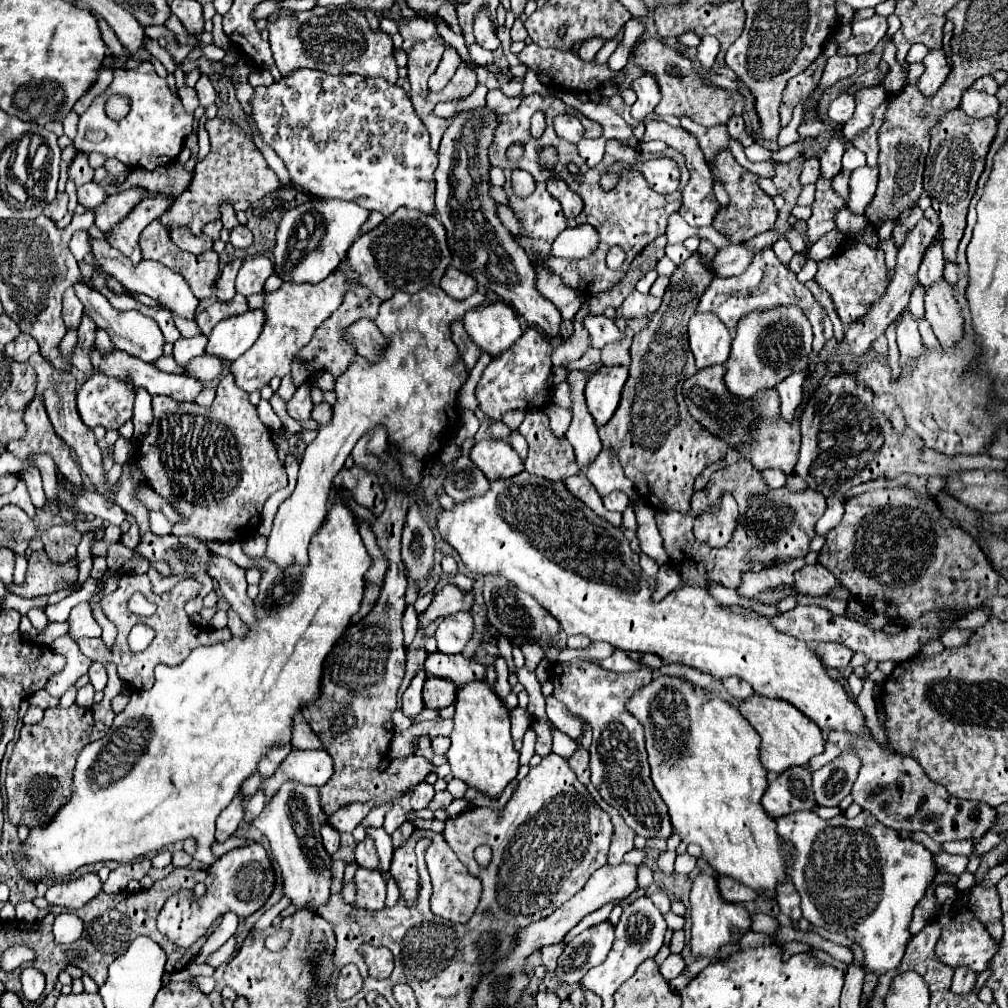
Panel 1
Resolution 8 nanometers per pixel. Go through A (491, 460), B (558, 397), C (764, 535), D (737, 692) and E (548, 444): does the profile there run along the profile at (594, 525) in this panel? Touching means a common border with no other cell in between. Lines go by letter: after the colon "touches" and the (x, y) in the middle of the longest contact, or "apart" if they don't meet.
A: touches (508, 476)
B: apart
C: touches (693, 584)
D: touches (740, 679)
E: touches (542, 476)

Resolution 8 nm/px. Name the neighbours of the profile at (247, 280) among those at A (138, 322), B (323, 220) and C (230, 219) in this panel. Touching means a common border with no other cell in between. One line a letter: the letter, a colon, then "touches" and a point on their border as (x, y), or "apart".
A: apart
B: touches (272, 264)
C: apart

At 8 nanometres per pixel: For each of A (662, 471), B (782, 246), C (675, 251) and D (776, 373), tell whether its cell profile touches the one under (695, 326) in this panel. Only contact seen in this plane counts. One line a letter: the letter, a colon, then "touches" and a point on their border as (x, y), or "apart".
A: touches (689, 343)
B: apart
C: apart
D: touches (730, 349)

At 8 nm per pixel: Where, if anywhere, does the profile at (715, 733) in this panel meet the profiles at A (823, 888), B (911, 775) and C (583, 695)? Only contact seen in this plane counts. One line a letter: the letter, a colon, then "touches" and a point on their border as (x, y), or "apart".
A: touches (776, 831)
B: apart
C: touches (646, 753)

